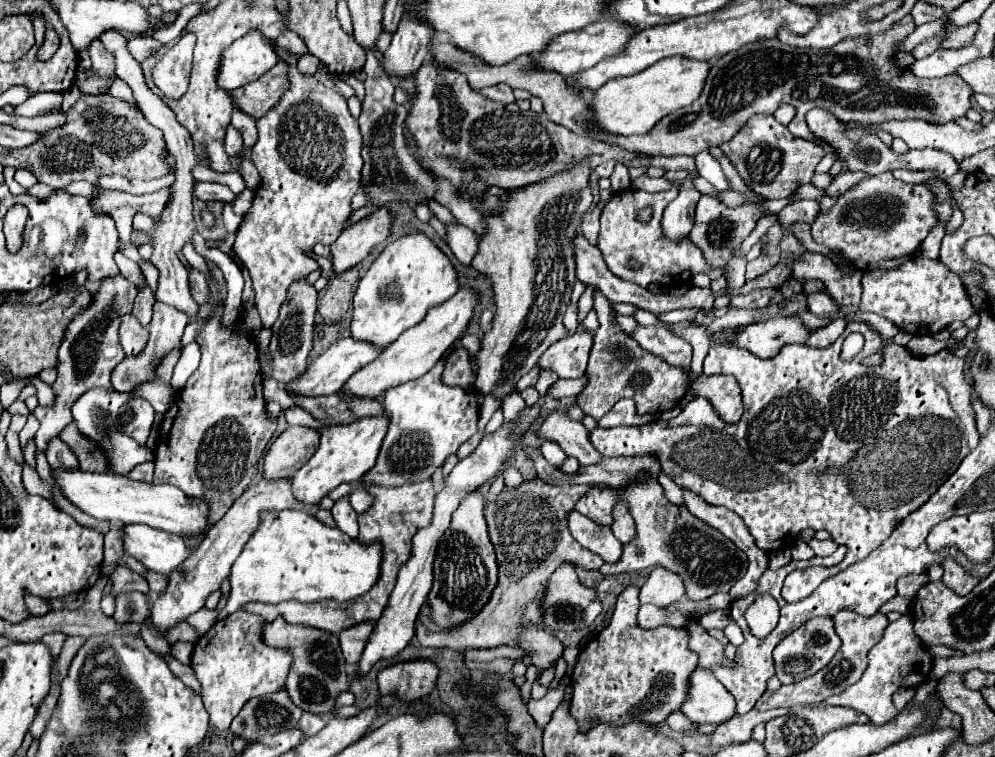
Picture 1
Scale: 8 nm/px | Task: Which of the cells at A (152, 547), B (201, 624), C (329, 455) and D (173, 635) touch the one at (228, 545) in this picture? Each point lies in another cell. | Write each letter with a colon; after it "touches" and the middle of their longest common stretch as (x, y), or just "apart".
A: touches (183, 565)
B: touches (195, 611)
C: touches (293, 492)
D: touches (176, 624)

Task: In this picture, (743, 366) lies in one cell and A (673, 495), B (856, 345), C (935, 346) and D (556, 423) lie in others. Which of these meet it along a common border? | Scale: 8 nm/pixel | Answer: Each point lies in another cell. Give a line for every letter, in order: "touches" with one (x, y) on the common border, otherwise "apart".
A: touches (671, 479)
B: touches (844, 340)
C: touches (927, 355)
D: touches (594, 445)

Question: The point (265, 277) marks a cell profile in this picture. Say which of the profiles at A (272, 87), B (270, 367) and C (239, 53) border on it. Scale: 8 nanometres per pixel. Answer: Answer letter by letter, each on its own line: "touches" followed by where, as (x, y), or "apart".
A: touches (284, 93)
B: touches (285, 300)
C: touches (276, 51)

